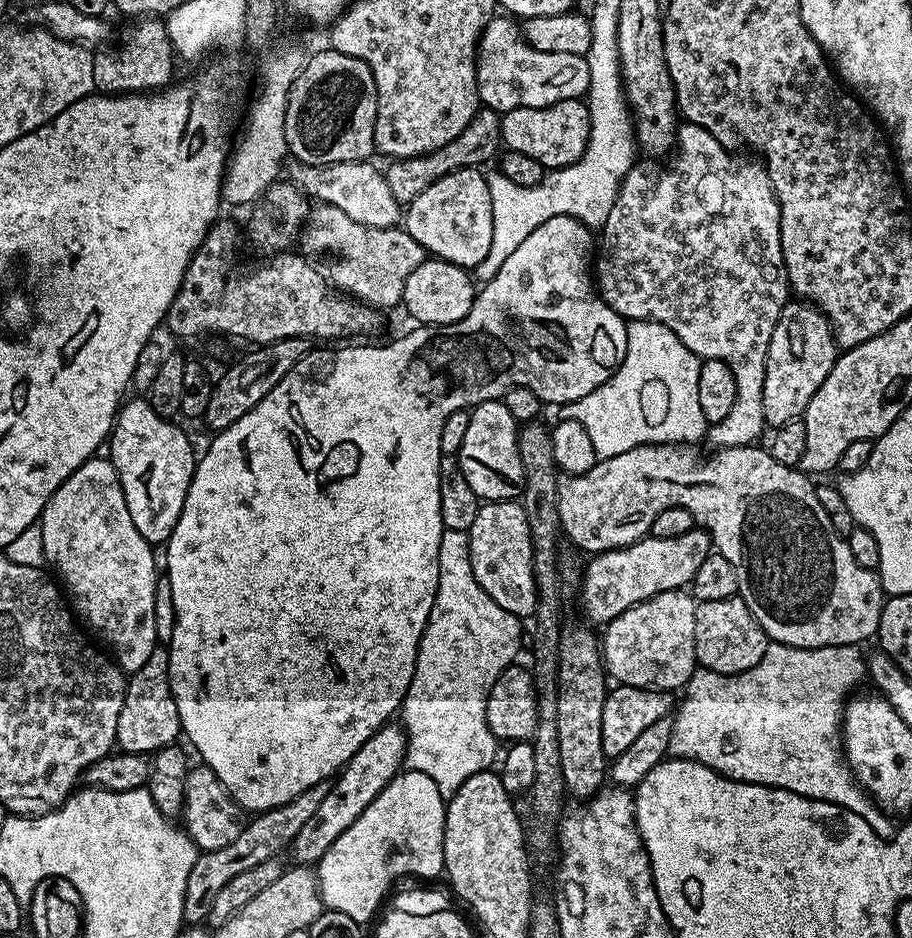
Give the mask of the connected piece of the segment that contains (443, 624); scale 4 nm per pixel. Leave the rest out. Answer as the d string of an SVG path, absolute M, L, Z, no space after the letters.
M445 528L442 534L442 542L438 546L438 590L434 598L434 606L430 610L430 618L426 622L424 633L420 639L420 645L418 646L416 665L414 666L414 678L406 690L404 703L402 705L402 717L404 716L404 720L402 719L402 727L404 733L408 736L404 763L411 771L426 774L426 778L430 778L430 782L434 782L434 786L438 786L438 790L445 798L452 797L462 786L462 782L466 782L466 778L470 778L479 772L487 772L497 763L498 752L496 756L496 747L498 747L498 741L486 722L486 706L488 705L490 690L494 686L494 682L498 682L500 675L508 668L513 667L515 660L512 659L520 652L520 632L522 636L521 617L510 614L510 610L502 610L502 606L498 606L498 602L494 602L494 598L490 598L490 594L486 594L486 590L478 584L478 578L474 576L474 570L470 566L468 533L462 530L450 530L449 528Z

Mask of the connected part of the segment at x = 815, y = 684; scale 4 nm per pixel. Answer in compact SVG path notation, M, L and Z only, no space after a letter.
M772 642L754 667L736 676L697 667L686 685L688 697L681 704L679 701L675 709L667 755L677 760L697 760L702 766L710 766L731 780L761 784L767 788L785 788L811 800L837 804L866 818L874 834L891 837L894 824L861 788L844 758L844 706L850 693L856 690L851 688L858 687L860 679L866 676L866 656L860 651L855 644L843 644L837 648L795 648Z

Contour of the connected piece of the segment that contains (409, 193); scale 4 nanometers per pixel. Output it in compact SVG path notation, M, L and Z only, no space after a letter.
M481 107L466 126L466 130L462 130L462 134L458 134L458 138L450 138L450 142L446 142L446 146L421 156L411 156L405 160L392 160L389 168L386 168L390 194L394 194L394 198L399 204L407 206L414 198L418 198L418 194L422 194L422 190L426 190L426 186L434 186L434 182L438 182L438 178L442 178L454 170L484 166L484 163L492 155L495 157L501 151L501 119L501 113L495 112L493 108Z

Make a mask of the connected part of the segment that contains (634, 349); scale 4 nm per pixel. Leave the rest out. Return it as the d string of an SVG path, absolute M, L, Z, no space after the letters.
M633 320L628 324L628 337L626 338L626 354L622 358L622 362L616 367L612 377L602 386L598 386L598 390L594 390L590 394L586 394L586 398L578 398L569 404L559 405L558 416L562 420L573 420L574 422L582 422L582 426L586 426L586 434L590 434L590 442L594 442L594 450L597 457L613 456L614 454L626 454L626 450L634 450L634 446L642 446L643 444L691 444L695 445L696 440L703 441L710 427L708 419L702 414L702 406L698 406L698 374L700 373L700 365L702 361L690 350L686 350L686 346L682 346L682 338L678 338L678 334L671 332L666 326L662 326L653 320Z

